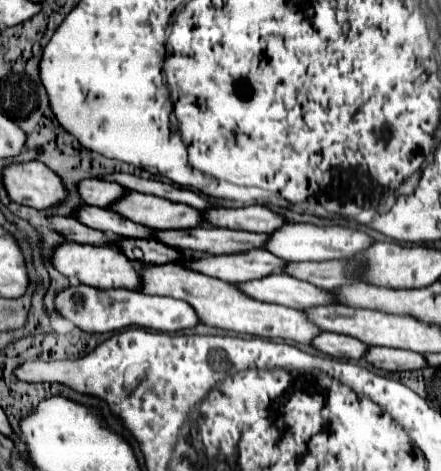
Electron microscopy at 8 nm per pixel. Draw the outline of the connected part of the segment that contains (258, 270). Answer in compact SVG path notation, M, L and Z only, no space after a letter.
M257 248L257 250L249 250L243 254L229 254L229 256L203 254L197 258L187 258L181 264L227 282L249 282L281 272L281 268L285 268L287 262L283 262L279 256L273 256L265 248Z

